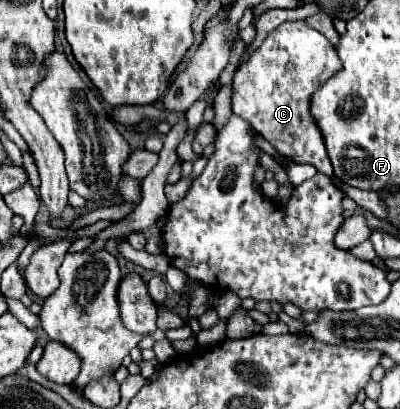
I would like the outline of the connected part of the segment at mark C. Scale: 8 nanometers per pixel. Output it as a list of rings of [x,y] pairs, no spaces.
[[[286,21],[270,31],[250,61],[236,71],[232,95],[234,113],[246,119],[286,159],[310,163],[320,173],[332,177],[322,133],[310,113],[310,99],[340,67],[340,57],[324,35],[304,21]]]

